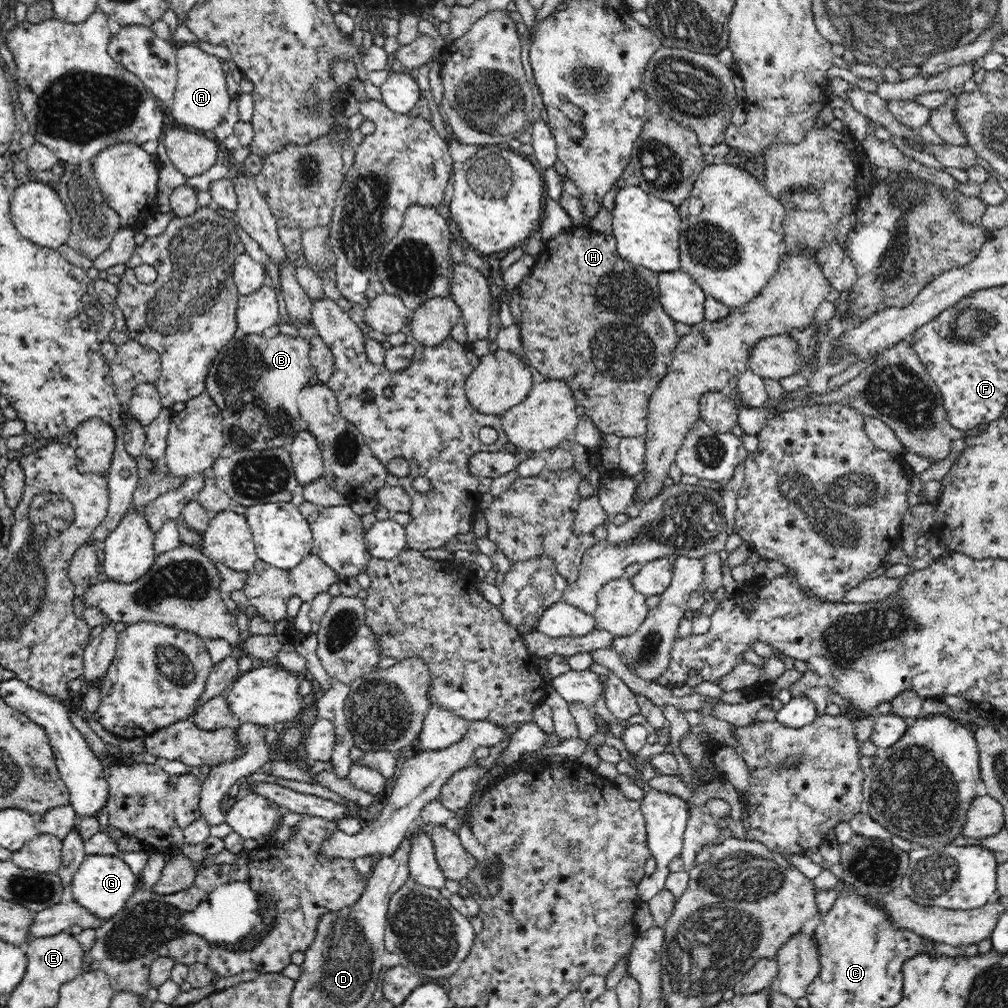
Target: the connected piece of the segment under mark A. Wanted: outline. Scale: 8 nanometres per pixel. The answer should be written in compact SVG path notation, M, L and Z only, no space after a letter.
M197 43L187 44L177 50L177 78L174 102L168 111L169 122L201 134L216 128L231 101L220 58L204 53Z

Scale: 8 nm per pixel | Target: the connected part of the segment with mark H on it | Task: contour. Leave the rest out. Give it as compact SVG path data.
M583 227L580 229L572 228L546 241L543 249L536 257L534 268L522 280L522 285L520 286L521 320L518 322L518 325L526 358L530 360L531 366L539 374L540 379L562 380L570 387L575 400L578 404L585 406L585 414L592 419L594 425L601 431L601 434L618 437L640 437L646 435L649 424L648 405L651 394L669 371L673 352L681 338L674 327L676 321L661 305L657 276L657 272L632 264L622 258L618 254L615 236L612 233L600 233L589 227Z

